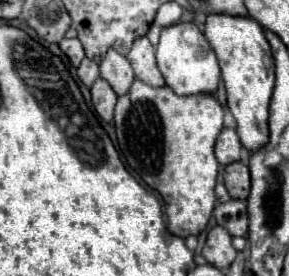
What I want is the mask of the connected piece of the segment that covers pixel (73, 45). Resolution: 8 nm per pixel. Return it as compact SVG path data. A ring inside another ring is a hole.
M63 38L61 42L59 42L59 48L61 48L61 52L71 60L71 64L77 68L79 64L81 64L81 60L85 58L85 52L83 52L83 46L81 46L81 42L77 40L77 38Z

